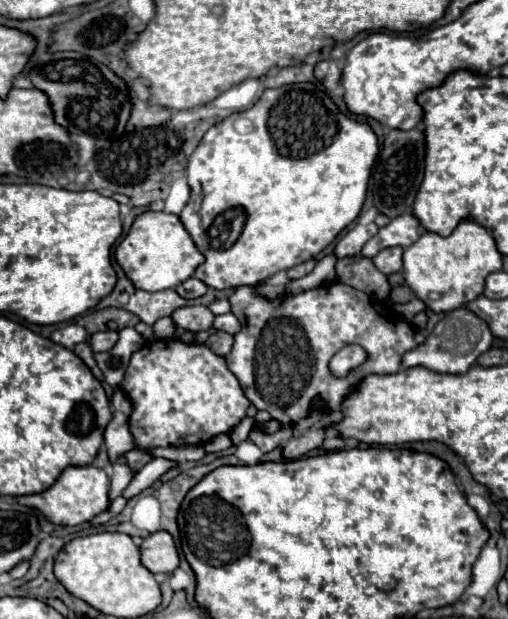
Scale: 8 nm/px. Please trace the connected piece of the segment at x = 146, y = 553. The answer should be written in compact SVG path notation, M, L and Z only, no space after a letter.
M168 531L148 535L140 545L142 565L152 573L172 573L180 565L174 539Z

